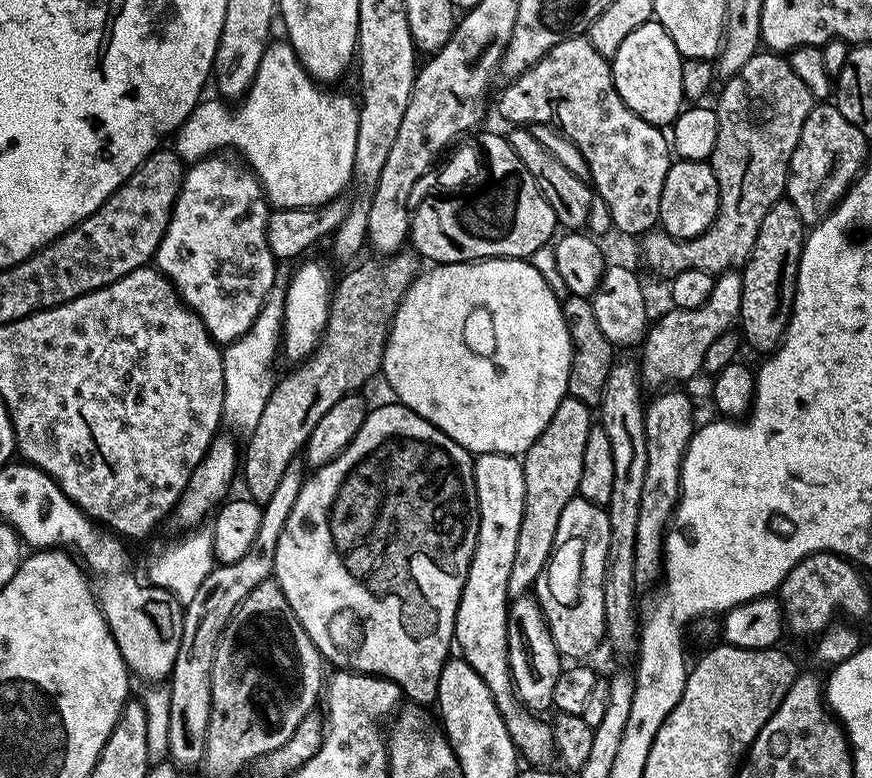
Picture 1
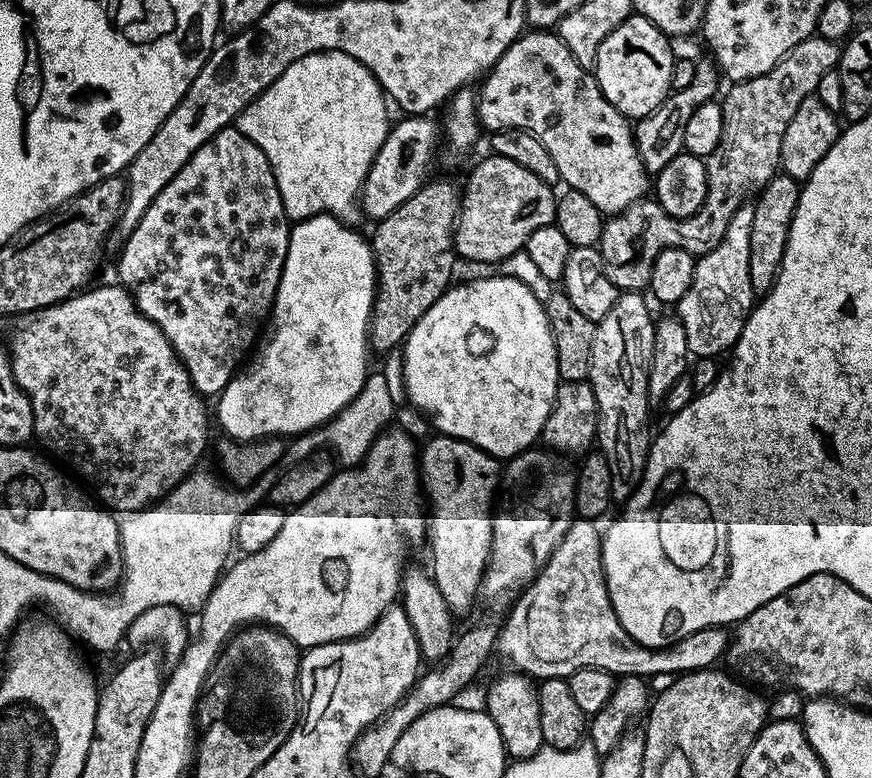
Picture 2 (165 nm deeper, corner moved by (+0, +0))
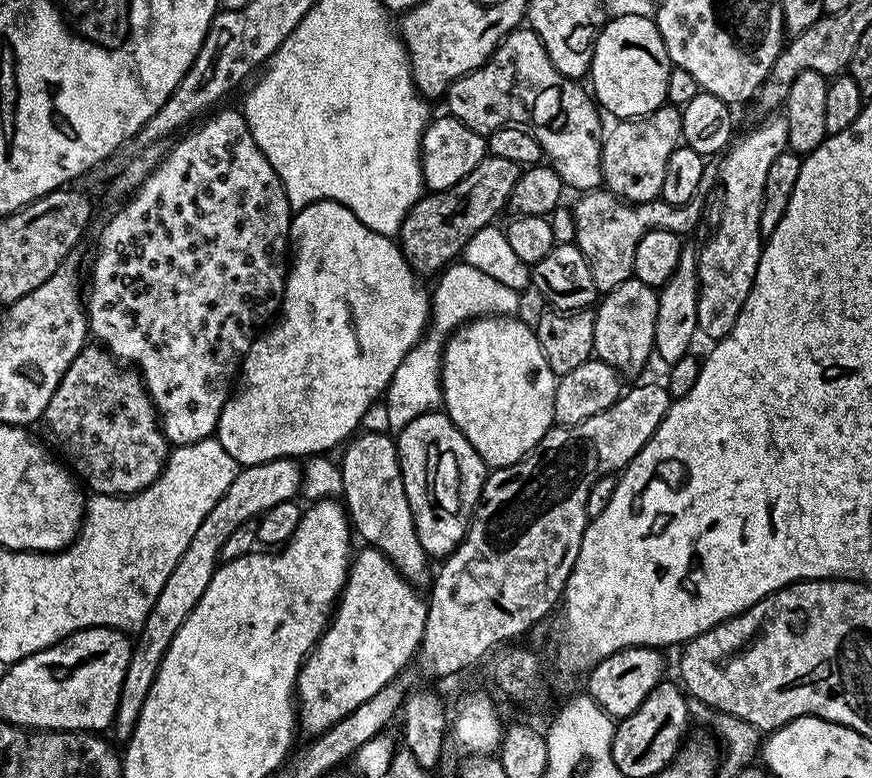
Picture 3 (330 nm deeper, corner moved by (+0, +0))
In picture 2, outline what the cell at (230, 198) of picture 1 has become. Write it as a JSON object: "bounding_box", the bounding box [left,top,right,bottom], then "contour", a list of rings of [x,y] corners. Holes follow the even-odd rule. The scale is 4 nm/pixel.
{"bounding_box":[119,126,289,397],"contour":[[[229,126],[203,144],[190,162],[170,178],[162,194],[154,198],[138,226],[123,241],[119,283],[132,293],[139,312],[150,318],[172,343],[201,396],[219,397],[249,355],[248,347],[255,342],[260,327],[265,327],[282,278],[289,231],[282,194],[278,194],[278,182],[266,154],[246,134]]]}

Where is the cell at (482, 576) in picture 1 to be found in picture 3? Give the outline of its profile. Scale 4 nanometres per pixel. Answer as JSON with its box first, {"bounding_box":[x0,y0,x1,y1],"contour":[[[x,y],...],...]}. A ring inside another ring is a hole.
{"bounding_box":[395,411,486,557],"contour":[[[443,411],[427,412],[395,437],[402,482],[416,523],[418,541],[429,557],[449,556],[462,543],[486,479],[484,460]]]}

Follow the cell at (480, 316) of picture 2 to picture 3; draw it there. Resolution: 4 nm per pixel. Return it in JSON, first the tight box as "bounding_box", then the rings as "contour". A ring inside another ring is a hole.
{"bounding_box":[440,316,558,470],"contour":[[[481,316],[469,320],[448,337],[440,356],[443,411],[492,470],[520,463],[554,424],[554,390],[558,377],[550,370],[535,331],[516,319],[520,318]]]}

